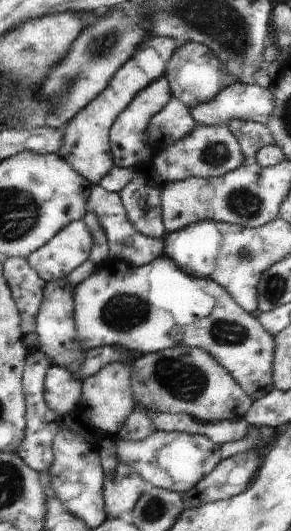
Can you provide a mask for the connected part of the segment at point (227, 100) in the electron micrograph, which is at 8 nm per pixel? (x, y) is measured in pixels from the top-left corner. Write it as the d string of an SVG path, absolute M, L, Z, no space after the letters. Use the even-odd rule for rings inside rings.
M229 83L214 98L190 109L197 124L229 125L230 120L265 124L274 109L274 96L269 88L256 83Z

